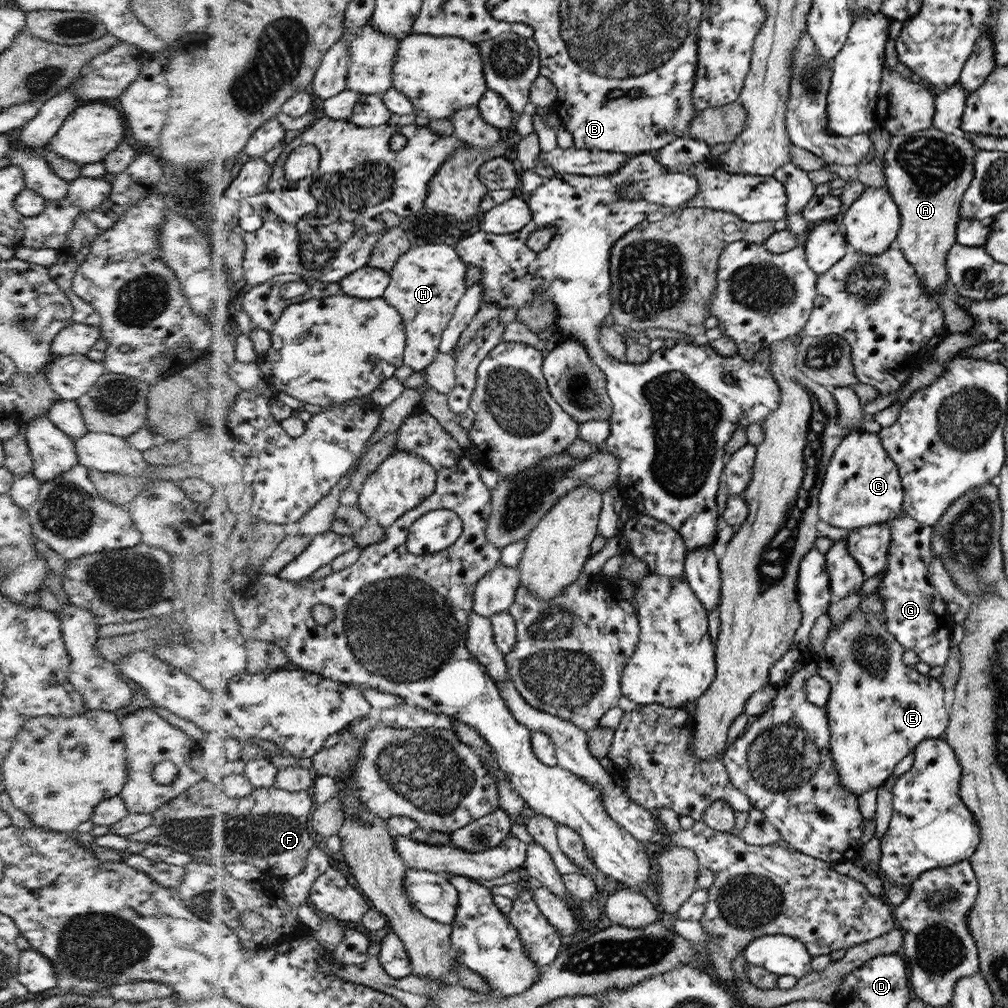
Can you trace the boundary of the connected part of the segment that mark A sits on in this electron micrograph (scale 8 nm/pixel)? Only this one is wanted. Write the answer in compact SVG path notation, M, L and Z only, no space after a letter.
M933 126L919 132L891 136L887 152L882 161L886 177L886 188L900 208L901 230L895 245L905 251L905 257L913 263L920 283L925 284L930 294L938 298L939 288L949 278L947 253L956 244L957 225L960 221L961 201L975 174L974 162L978 150L960 133L946 134Z

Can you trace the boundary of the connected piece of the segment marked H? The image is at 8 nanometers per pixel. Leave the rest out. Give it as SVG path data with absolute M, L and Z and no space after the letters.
M427 244L410 249L395 266L393 282L384 297L405 318L409 338L405 364L415 372L423 372L433 365L440 354L442 336L462 302L462 294L466 292L466 265L457 247Z

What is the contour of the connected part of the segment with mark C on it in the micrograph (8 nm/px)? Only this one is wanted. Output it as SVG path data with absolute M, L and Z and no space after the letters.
M853 431L833 452L832 460L822 482L820 493L820 520L848 532L880 523L891 522L900 512L905 498L900 471L892 456L880 444L876 433Z

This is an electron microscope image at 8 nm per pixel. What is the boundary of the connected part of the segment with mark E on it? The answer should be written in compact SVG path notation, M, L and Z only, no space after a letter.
M857 608L840 625L830 628L817 665L817 674L832 686L825 709L829 711L830 750L840 784L857 796L871 788L886 786L886 782L894 778L894 768L904 757L922 741L943 735L949 725L950 709L940 679L922 674L922 670L915 670L910 662L906 662L906 649L890 632L889 620L881 612Z

